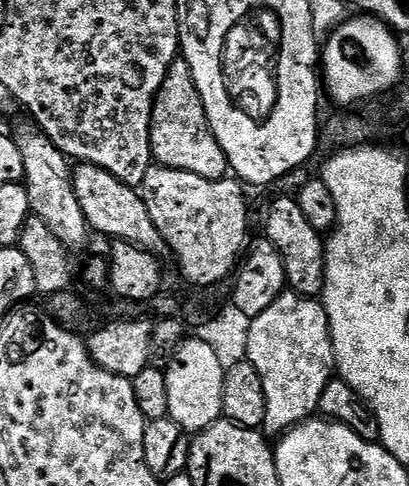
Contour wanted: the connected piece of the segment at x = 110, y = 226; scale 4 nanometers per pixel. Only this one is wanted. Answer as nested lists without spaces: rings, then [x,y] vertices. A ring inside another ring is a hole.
[[[77,164],[72,167],[72,171],[75,196],[79,196],[79,208],[83,208],[83,216],[94,235],[106,234],[109,240],[130,242],[133,246],[139,246],[155,255],[160,255],[166,249],[159,228],[155,228],[155,224],[151,224],[151,212],[147,212],[147,204],[143,204],[140,193],[134,187],[123,184],[115,176],[111,176],[111,172],[107,172],[98,166]]]

